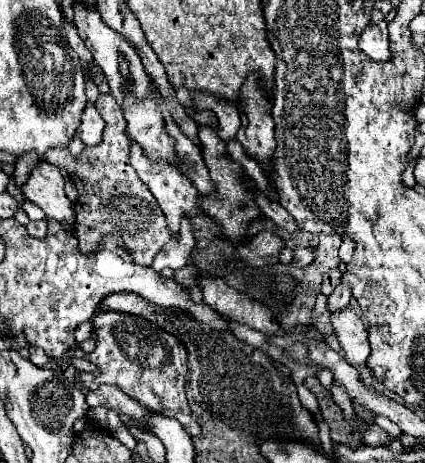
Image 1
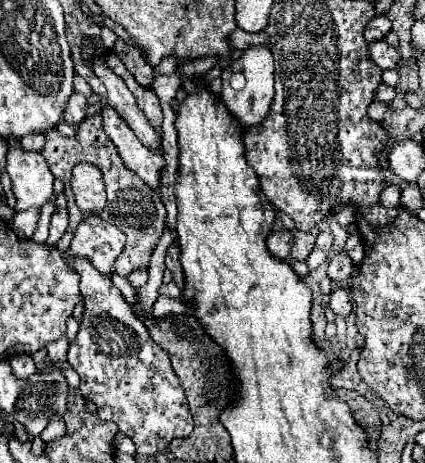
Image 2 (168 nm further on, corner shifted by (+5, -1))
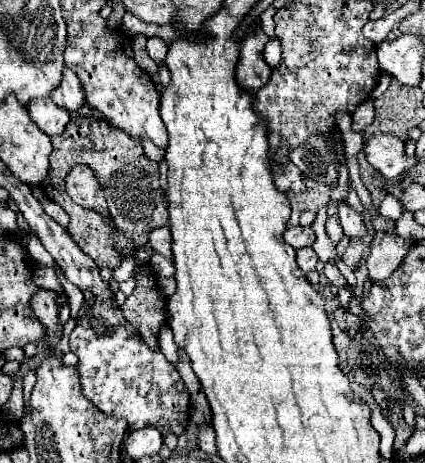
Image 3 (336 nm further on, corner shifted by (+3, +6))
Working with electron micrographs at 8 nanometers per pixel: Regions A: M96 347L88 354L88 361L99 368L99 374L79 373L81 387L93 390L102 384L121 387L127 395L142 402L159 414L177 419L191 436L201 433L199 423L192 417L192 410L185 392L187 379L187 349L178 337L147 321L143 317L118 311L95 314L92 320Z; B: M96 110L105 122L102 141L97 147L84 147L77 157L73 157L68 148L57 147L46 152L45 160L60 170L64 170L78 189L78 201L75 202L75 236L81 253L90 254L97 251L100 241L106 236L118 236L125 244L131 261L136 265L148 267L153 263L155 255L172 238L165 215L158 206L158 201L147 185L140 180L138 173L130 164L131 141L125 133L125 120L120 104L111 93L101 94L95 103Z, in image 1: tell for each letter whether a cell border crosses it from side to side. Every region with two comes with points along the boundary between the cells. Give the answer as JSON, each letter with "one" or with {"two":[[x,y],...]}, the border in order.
{"A":"one","B":"one"}

